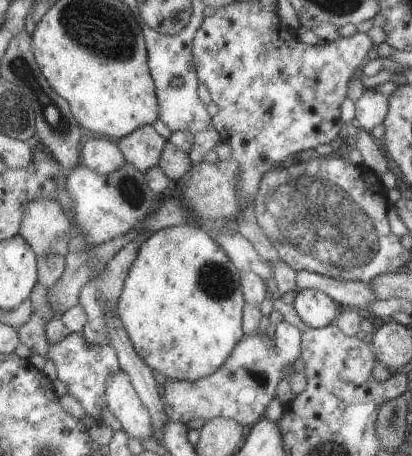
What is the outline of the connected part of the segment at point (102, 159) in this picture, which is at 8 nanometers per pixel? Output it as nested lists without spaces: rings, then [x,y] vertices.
[[[97,137],[84,144],[82,162],[102,175],[114,173],[128,163],[118,142],[103,137]]]

